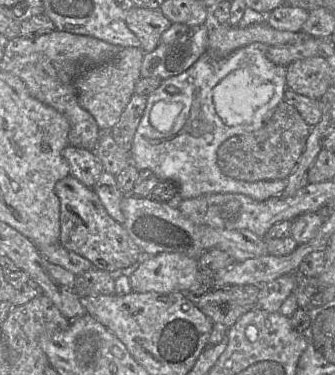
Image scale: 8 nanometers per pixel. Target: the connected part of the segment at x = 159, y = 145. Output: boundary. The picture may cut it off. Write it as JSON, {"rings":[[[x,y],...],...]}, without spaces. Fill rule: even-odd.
{"rings":[[[255,42],[222,59],[212,59],[204,53],[181,74],[163,80],[158,88],[147,97],[143,116],[134,135],[130,157],[135,168],[138,171],[151,170],[159,181],[175,181],[179,186],[177,201],[214,193],[243,194],[258,202],[281,195],[286,189],[287,180],[285,179],[256,182],[236,180],[224,175],[217,164],[217,150],[222,143],[233,136],[261,129],[284,100],[284,93],[287,89],[286,68],[272,63],[267,58],[269,47]],[[237,70],[247,70],[252,76],[270,83],[273,87],[273,94],[266,104],[255,110],[249,124],[228,126],[218,117],[212,95],[215,86],[228,74]],[[160,101],[178,103],[182,106],[168,132],[161,132],[150,123],[151,110]]]}

